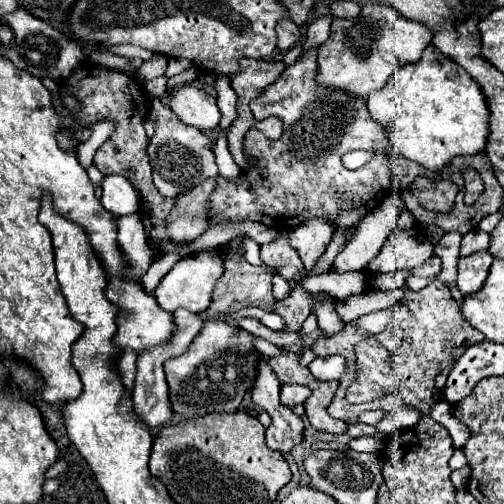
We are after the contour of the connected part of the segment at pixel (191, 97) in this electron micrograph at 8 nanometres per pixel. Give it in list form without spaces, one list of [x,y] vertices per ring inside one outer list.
[[[182,86],[168,96],[170,108],[184,124],[196,126],[204,134],[210,134],[220,122],[220,110],[216,98],[194,86]]]

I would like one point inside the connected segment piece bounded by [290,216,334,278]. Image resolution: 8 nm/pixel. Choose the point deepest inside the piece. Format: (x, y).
(310, 239)

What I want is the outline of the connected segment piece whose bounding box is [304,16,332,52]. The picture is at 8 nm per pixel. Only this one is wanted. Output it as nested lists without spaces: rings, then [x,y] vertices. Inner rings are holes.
[[[326,16],[326,18],[314,20],[314,22],[308,26],[308,36],[306,36],[306,42],[304,42],[304,52],[320,46],[320,44],[328,38],[328,34],[330,34],[330,32],[328,32],[328,30],[330,30],[330,22],[332,22],[332,18]]]

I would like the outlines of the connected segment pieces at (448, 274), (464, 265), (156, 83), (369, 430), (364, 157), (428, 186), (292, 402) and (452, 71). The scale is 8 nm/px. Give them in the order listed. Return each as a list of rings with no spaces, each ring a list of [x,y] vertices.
[[[448,232],[442,236],[442,240],[436,244],[434,254],[442,258],[442,272],[438,274],[448,288],[456,284],[456,262],[458,262],[458,248],[460,248],[462,236],[458,232]]]
[[[476,252],[458,262],[458,288],[464,296],[472,296],[484,286],[492,260],[490,252]]]
[[[162,75],[150,82],[147,82],[145,89],[150,97],[162,99],[167,95],[166,84],[168,79]]]
[[[352,424],[348,426],[348,436],[352,438],[360,438],[360,436],[380,436],[380,430],[376,426],[370,426],[370,424]]]
[[[354,150],[354,152],[348,152],[348,154],[342,158],[342,164],[344,164],[348,170],[358,170],[358,168],[362,168],[362,166],[367,164],[373,157],[374,152],[370,150]]]
[[[418,178],[412,184],[412,194],[420,200],[422,208],[436,210],[438,214],[446,214],[454,206],[454,198],[458,194],[458,188],[450,180]]]
[[[284,384],[282,386],[282,396],[280,396],[280,402],[286,404],[286,406],[296,406],[296,404],[304,404],[306,398],[310,396],[312,392],[306,388],[306,386],[296,386],[296,384]]]
[[[432,44],[424,50],[422,60],[418,60],[416,64],[406,64],[396,74],[392,74],[392,78],[382,90],[372,92],[368,96],[366,104],[370,116],[384,126],[394,148],[402,156],[412,158],[414,162],[422,164],[428,170],[438,172],[446,168],[456,156],[474,156],[486,150],[490,128],[488,128],[488,104],[484,100],[484,92],[480,92],[480,86],[468,76],[468,72],[464,72],[464,68],[448,60],[448,56],[444,56],[442,52],[436,52]]]

